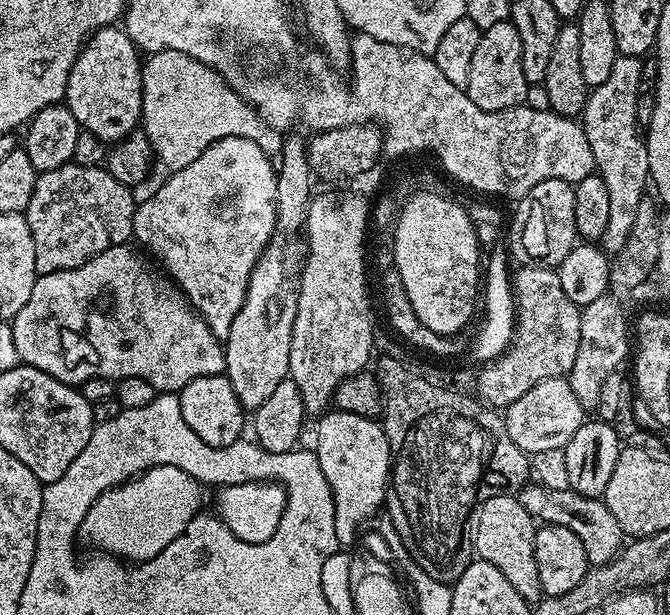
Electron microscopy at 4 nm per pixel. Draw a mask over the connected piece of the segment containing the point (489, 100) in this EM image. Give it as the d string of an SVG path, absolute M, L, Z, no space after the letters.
M511 19L494 22L494 26L483 29L478 46L474 46L474 58L470 58L470 78L466 89L470 102L487 112L519 108L524 104L528 86L526 74L522 74L522 38L518 38L518 30L513 26Z

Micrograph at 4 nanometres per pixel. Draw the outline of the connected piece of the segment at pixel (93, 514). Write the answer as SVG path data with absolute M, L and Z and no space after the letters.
M158 465L133 476L122 484L102 493L90 506L79 535L93 544L93 549L123 558L128 562L143 562L162 554L182 530L201 511L200 484L195 475L174 465Z

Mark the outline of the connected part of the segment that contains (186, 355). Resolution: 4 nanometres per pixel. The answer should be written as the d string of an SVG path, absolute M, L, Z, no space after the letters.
M119 244L113 248L102 250L102 254L90 258L85 264L77 268L37 275L34 290L30 290L30 298L26 301L26 306L22 306L22 310L18 310L18 314L13 316L10 321L14 350L20 355L21 361L30 365L31 368L42 370L46 374L58 378L62 383L73 386L83 386L87 380L94 376L101 376L113 382L133 376L134 378L145 379L150 386L156 389L157 393L179 393L180 389L185 388L190 382L194 382L194 378L221 375L225 371L224 344L221 337L212 332L207 322L177 287L175 281L167 275L157 272L132 249L132 246Z

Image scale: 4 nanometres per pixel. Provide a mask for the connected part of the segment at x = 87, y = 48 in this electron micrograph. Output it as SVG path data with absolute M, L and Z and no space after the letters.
M109 26L101 28L81 47L74 66L68 75L68 85L64 91L66 106L74 114L81 129L94 134L105 142L119 142L125 140L131 132L137 131L142 117L142 56L135 44L128 38L128 33Z

